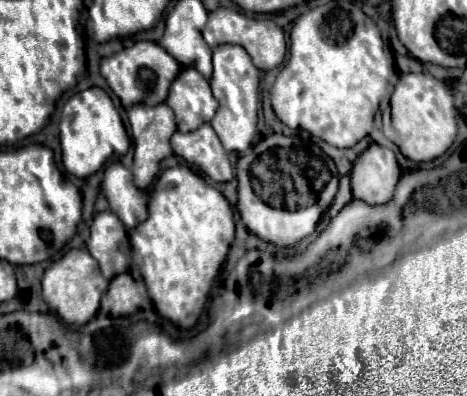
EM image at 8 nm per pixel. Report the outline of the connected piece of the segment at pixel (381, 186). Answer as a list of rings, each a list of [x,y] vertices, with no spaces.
[[[371,144],[353,164],[351,188],[353,198],[367,204],[385,204],[393,198],[401,168],[393,150]]]

